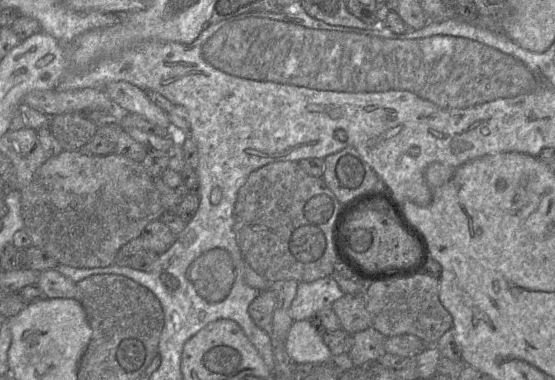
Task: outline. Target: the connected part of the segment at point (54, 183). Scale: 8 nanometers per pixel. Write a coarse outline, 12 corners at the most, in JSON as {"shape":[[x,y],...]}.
{"shape":[[63,150],[20,192],[59,265],[113,265],[165,211],[142,163]]}

